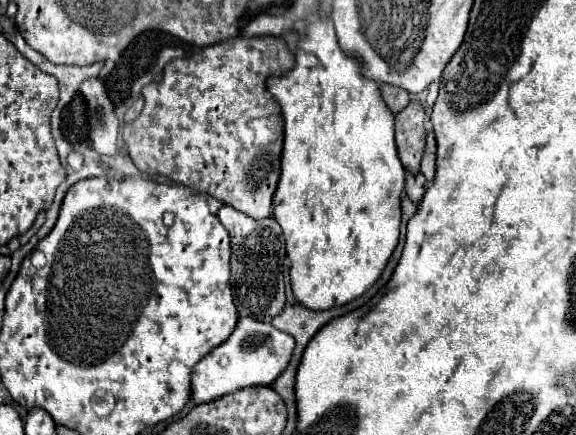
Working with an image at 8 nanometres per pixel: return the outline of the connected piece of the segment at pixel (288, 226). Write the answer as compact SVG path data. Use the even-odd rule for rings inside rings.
M320 16L320 20L310 22L308 24L308 32L304 36L306 40L300 42L300 48L296 52L296 58L300 60L296 64L296 68L284 76L284 78L272 78L268 82L268 90L272 92L272 96L280 102L282 106L282 116L284 116L284 150L282 150L282 176L278 182L278 190L274 194L274 212L272 216L276 218L276 222L282 226L284 232L284 240L286 240L286 254L292 262L290 266L290 284L292 284L292 292L294 298L300 302L300 306L308 308L308 310L330 310L334 306L342 306L358 296L362 296L384 272L386 262L390 260L394 248L398 246L398 238L400 238L400 218L402 218L402 206L400 206L400 198L402 198L402 190L404 190L404 180L406 180L406 172L404 166L398 158L396 152L396 144L394 144L394 114L388 110L388 106L384 106L378 84L372 80L364 80L360 74L360 64L352 58L348 58L340 46L336 44L336 34L334 34L334 26L328 18ZM302 54L306 54L308 58L302 60Z

